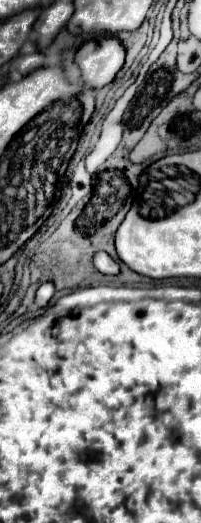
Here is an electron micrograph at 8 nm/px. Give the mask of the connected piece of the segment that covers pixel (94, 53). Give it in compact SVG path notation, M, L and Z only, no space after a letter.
M107 38L107 40L91 40L85 42L77 54L75 60L81 70L83 84L87 88L99 90L107 84L111 84L117 76L117 72L123 68L125 62L125 48L119 40Z

